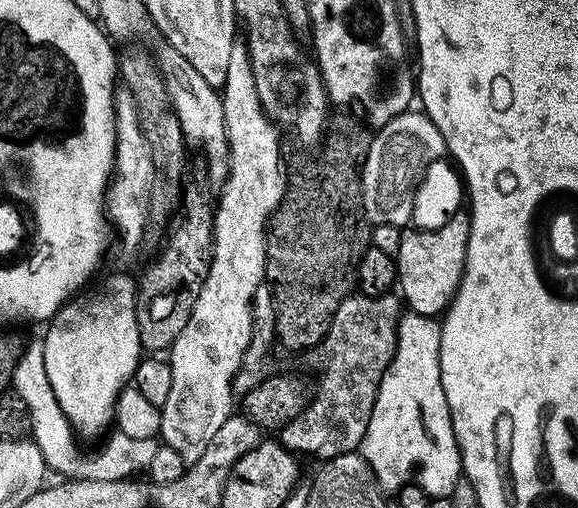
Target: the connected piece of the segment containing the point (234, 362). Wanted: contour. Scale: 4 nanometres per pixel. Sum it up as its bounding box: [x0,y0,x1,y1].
[160,41,288,465]

